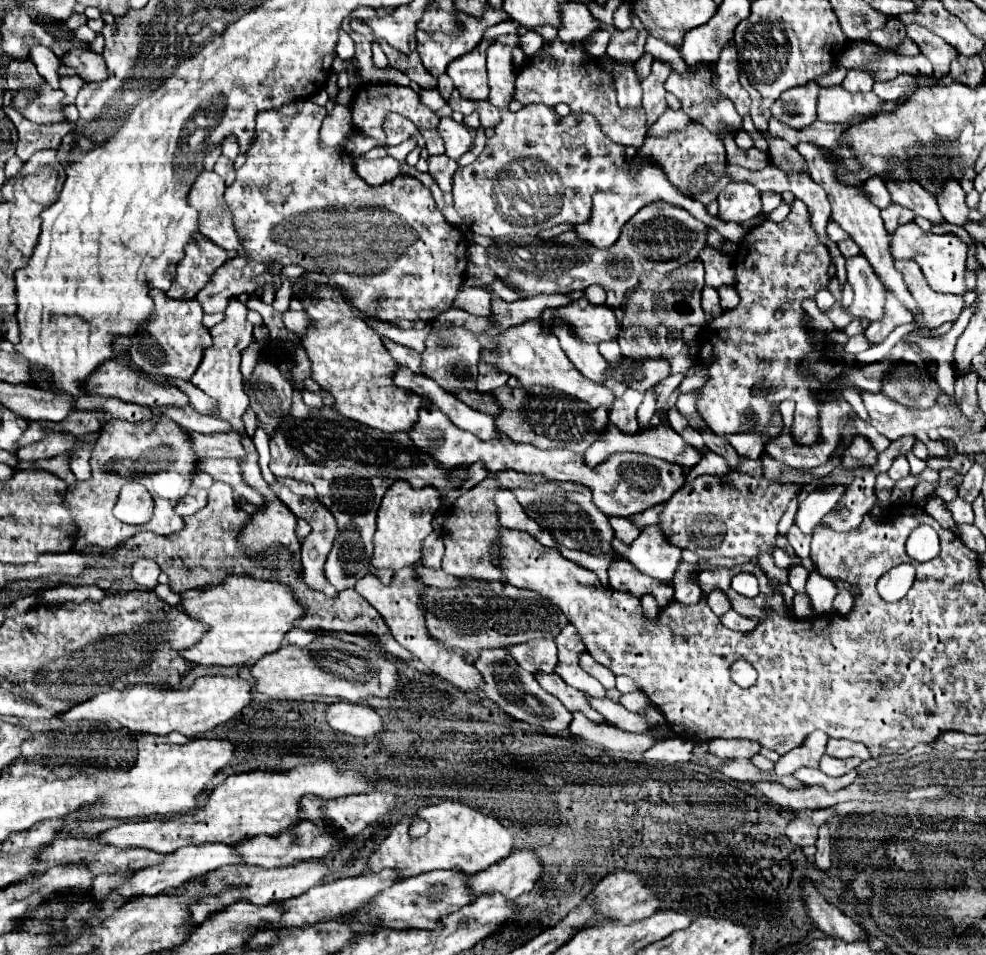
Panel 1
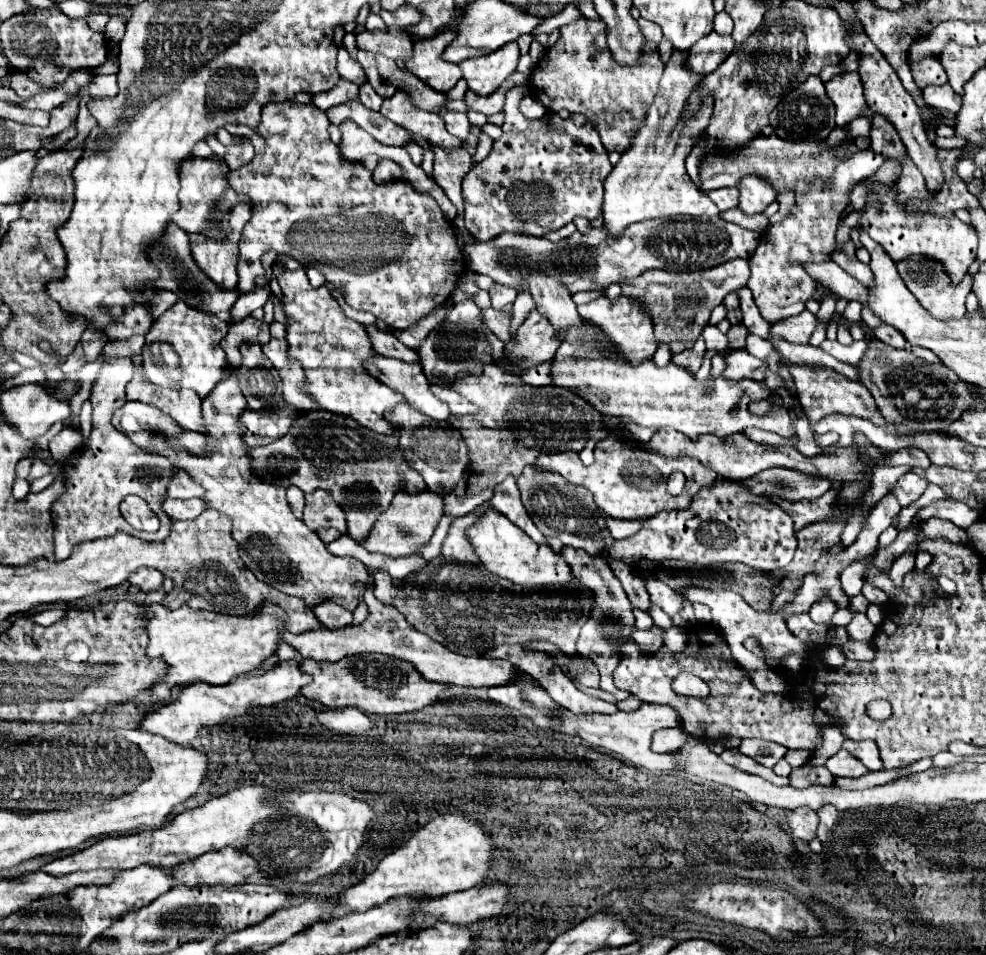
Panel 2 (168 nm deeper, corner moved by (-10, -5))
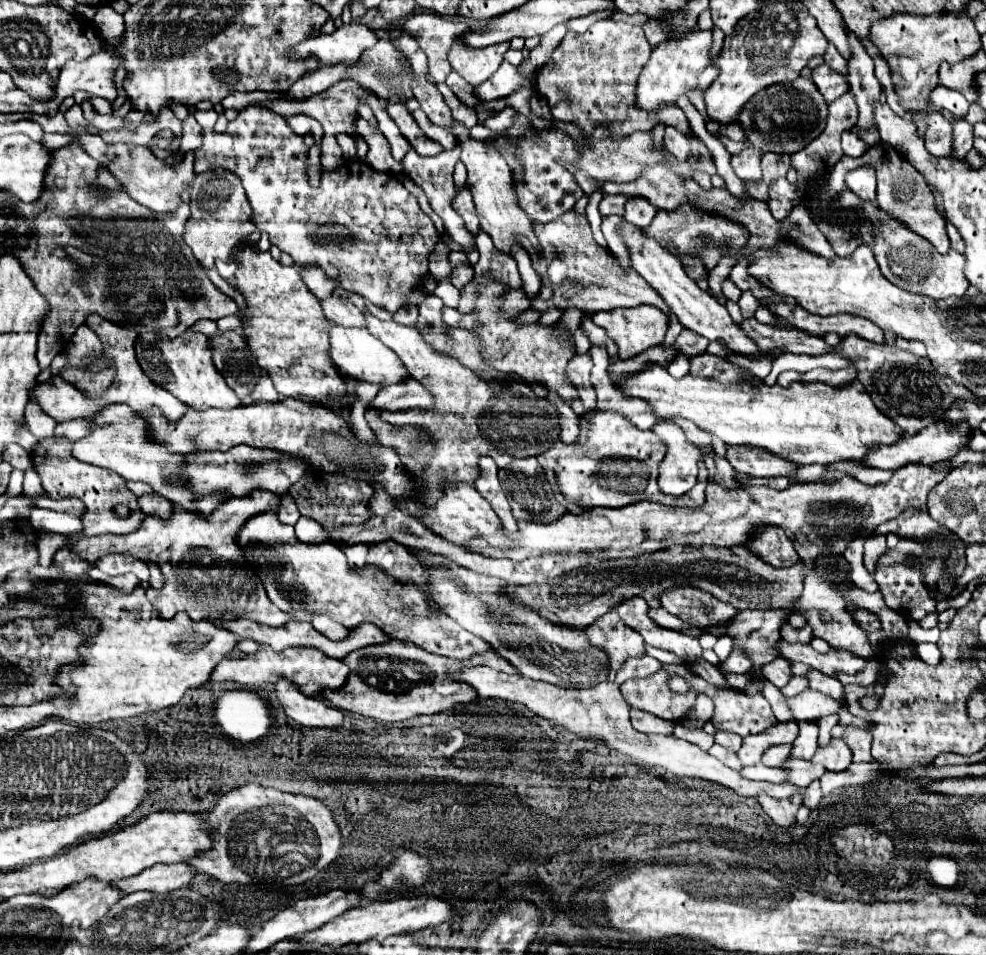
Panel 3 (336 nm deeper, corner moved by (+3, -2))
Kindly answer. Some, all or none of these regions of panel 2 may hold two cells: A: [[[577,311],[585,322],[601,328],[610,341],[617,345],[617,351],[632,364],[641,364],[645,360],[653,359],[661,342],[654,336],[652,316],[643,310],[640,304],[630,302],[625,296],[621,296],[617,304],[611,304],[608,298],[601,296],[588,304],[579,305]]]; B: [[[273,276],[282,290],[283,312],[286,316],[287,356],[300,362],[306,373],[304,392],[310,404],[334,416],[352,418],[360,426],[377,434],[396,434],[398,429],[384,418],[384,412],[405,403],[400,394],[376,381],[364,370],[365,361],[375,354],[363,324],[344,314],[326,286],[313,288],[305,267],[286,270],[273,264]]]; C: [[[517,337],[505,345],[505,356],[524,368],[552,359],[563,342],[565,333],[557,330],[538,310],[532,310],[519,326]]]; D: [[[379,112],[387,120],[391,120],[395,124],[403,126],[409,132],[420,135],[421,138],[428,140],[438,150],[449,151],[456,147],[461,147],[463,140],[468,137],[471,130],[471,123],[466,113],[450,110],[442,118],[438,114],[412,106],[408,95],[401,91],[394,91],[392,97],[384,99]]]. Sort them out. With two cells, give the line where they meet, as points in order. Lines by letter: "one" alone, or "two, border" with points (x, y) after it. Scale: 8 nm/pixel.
A: one
B: one
C: one
D: two, border (443, 118), (445, 128), (462, 140)

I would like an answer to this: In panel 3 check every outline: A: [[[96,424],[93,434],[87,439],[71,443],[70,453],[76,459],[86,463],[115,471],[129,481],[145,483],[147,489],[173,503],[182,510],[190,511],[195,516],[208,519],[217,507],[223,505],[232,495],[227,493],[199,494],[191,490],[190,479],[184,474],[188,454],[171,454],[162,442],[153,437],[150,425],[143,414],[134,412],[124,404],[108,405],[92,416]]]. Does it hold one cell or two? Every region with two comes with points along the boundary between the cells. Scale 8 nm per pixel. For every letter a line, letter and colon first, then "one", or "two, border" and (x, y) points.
A: one

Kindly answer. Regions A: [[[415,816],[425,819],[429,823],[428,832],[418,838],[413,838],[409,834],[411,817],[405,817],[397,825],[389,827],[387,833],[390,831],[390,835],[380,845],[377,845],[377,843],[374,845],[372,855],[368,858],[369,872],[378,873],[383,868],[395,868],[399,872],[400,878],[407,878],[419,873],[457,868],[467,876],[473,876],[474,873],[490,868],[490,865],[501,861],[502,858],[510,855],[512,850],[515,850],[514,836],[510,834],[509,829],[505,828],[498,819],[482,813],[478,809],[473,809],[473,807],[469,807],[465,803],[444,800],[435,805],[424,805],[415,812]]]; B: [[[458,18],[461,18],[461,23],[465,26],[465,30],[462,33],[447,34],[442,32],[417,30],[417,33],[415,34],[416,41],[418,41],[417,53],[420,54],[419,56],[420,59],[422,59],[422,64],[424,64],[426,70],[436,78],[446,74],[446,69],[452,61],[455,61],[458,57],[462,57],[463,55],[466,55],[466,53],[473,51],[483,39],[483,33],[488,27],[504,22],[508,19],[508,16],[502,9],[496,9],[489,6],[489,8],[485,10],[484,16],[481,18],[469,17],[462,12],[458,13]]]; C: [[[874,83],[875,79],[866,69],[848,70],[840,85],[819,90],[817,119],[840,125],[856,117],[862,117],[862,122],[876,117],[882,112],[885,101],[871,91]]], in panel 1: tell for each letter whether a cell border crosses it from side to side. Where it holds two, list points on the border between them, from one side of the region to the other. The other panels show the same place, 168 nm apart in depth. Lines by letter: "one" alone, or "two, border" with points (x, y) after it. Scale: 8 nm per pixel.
A: one
B: one
C: two, border (838, 85), (849, 92), (870, 91)

